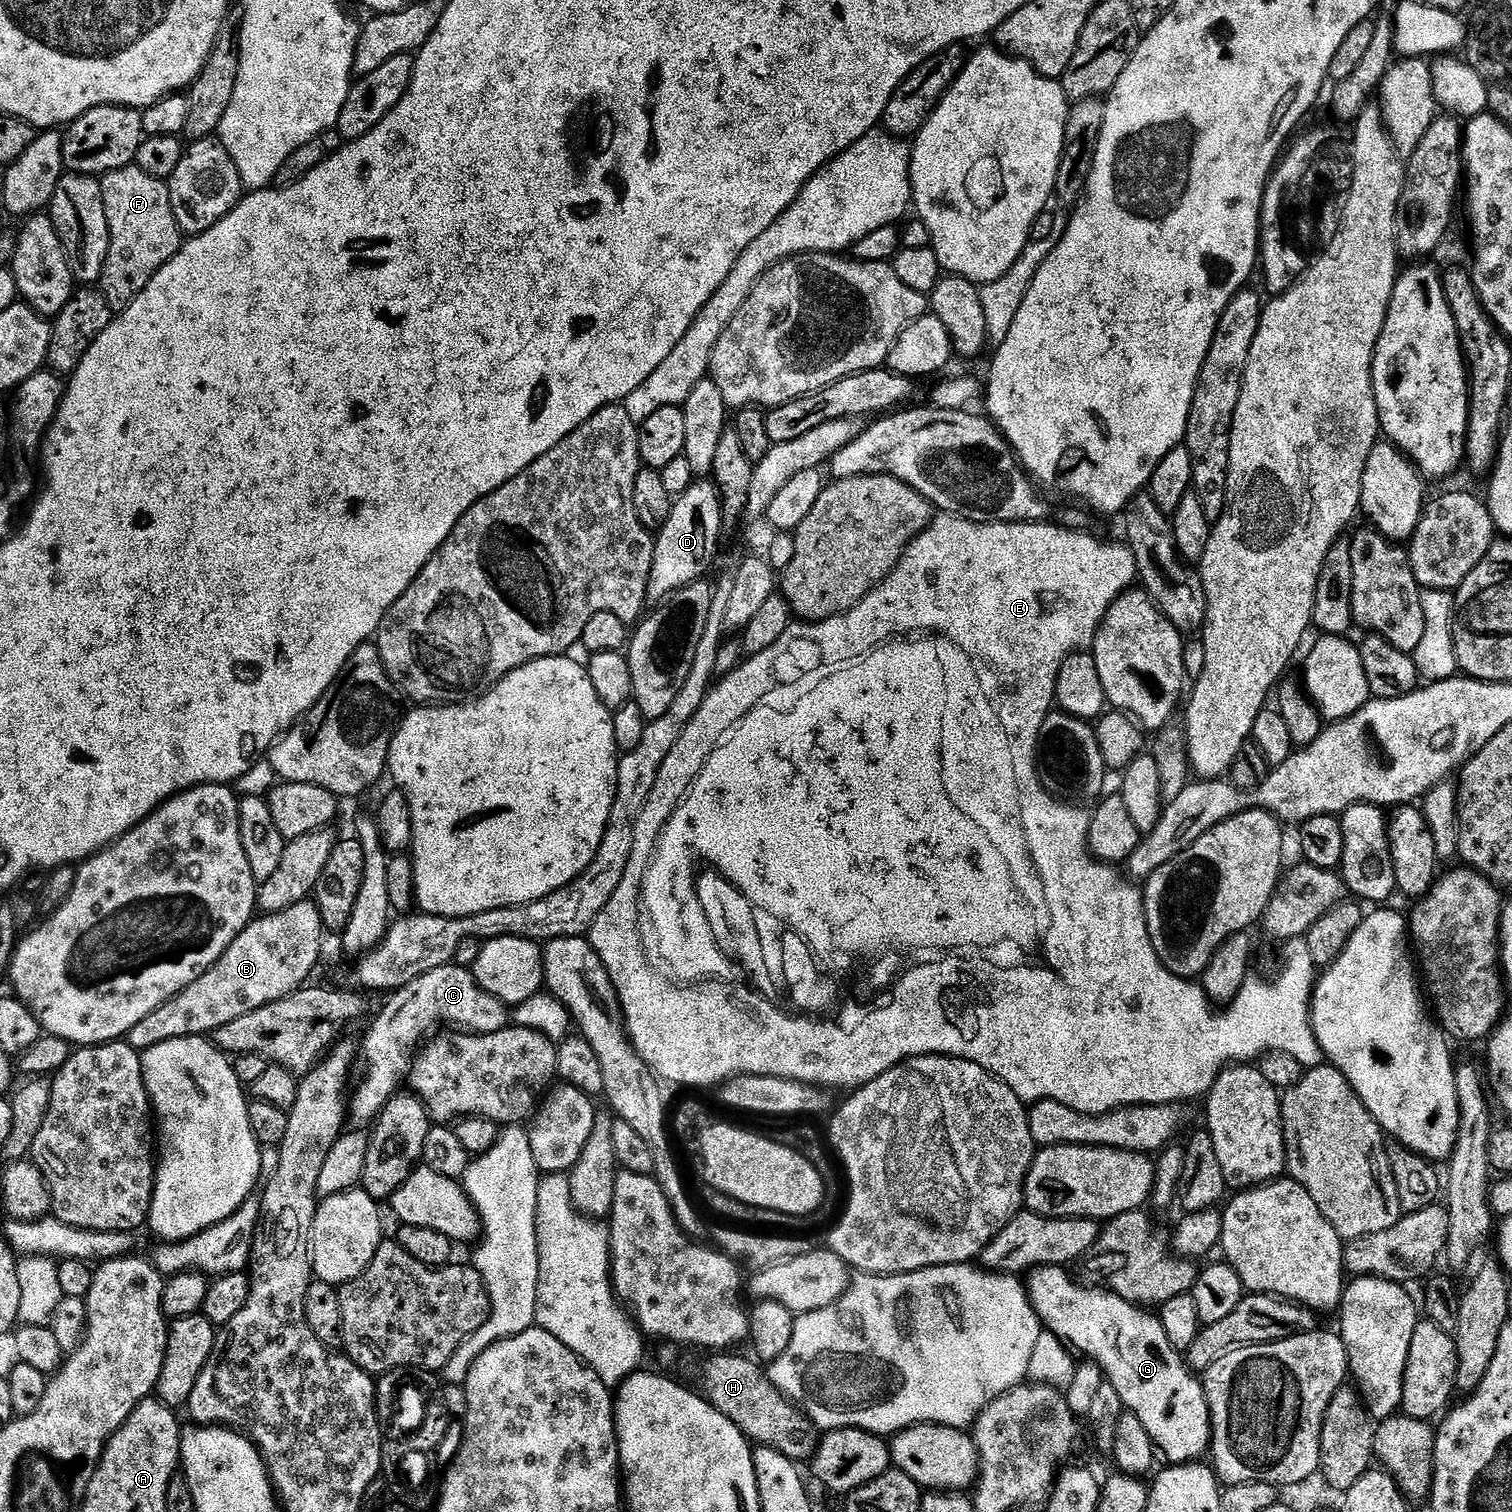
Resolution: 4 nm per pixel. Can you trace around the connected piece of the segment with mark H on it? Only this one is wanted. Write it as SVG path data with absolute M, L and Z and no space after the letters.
M736 1354L705 1355L708 1357L700 1364L700 1395L726 1414L726 1418L730 1418L730 1422L734 1422L753 1445L781 1452L795 1462L811 1461L822 1443L821 1429L772 1385L767 1371L755 1359L732 1355Z

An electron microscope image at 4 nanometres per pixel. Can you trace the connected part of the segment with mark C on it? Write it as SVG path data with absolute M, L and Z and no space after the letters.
M455 962L447 964L446 966L442 966L438 970L430 970L426 974L422 974L418 978L414 978L414 982L410 982L404 988L397 988L395 992L391 993L388 1005L385 1006L384 1010L381 1012L380 1017L377 1018L376 1021L372 1024L372 1029L368 1032L368 1037L364 1040L364 1052L362 1048L362 1064L364 1060L364 1077L360 1080L360 1085L355 1088L350 1096L350 1116L357 1120L360 1124L368 1124L371 1125L373 1121L375 1121L376 1117L380 1115L382 1109L384 1109L387 1104L390 1103L392 1097L397 1095L401 1091L402 1085L407 1081L408 1072L412 1068L412 1062L416 1059L422 1045L437 1031L435 1030L439 1024L448 1024L444 1026L451 1026L456 1030L467 1030L469 1032L497 1032L498 1030L502 1030L503 1028L509 1027L510 1024L510 1008L509 1005L504 1004L498 998L494 998L490 994L482 991L476 979L472 976L471 971L467 968L459 968Z

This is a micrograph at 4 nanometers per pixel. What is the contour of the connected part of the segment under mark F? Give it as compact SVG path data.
M135 166L107 172L99 177L99 181L110 230L110 250L106 254L106 266L100 275L98 288L113 309L120 310L131 304L135 296L142 294L154 274L158 274L166 262L179 254L182 233L170 206L170 194L165 181Z

